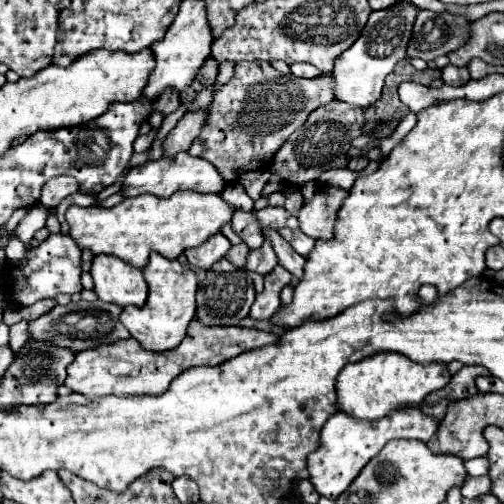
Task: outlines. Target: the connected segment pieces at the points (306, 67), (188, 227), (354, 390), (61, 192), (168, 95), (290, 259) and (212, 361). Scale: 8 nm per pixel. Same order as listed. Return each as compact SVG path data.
M292 64L290 68L294 76L302 76L302 78L316 78L322 74L316 66L310 66L310 64Z
M189 190L178 191L174 196L170 196L168 200L158 198L158 196L138 196L138 198L126 198L122 204L112 206L112 208L102 208L102 206L90 206L90 208L82 208L82 206L70 206L66 212L66 222L70 226L70 236L72 240L78 244L80 250L90 250L94 256L98 254L114 254L118 258L122 258L124 262L128 262L134 268L142 268L148 262L150 252L158 252L170 260L178 258L184 250L200 246L202 242L206 242L206 238L210 238L210 234L220 232L222 224L232 220L232 208L222 200L220 194L198 194Z
M372 354L362 362L344 366L344 370L338 374L336 380L338 408L354 418L370 420L370 404L372 404L372 420L376 420L386 416L390 410L422 404L430 392L444 388L450 382L450 378L452 376L446 364L430 362L430 366L420 366L416 362L410 362L402 354Z
M56 176L42 188L40 202L48 208L56 208L66 196L78 192L78 182L70 176Z
M170 88L166 92L162 92L156 102L152 102L152 108L160 110L164 116L174 112L178 106L180 106L180 92L178 90L170 90Z
M262 228L262 236L270 240L280 266L284 266L292 276L302 278L302 274L304 274L304 258L298 252L294 252L292 246L276 230Z
M190 322L186 338L180 342L178 348L168 352L148 352L134 338L102 344L98 348L90 348L78 352L74 362L68 366L66 386L86 398L98 398L106 394L162 394L166 386L170 386L172 378L182 374L192 366L220 366L222 362L256 348L264 348L268 344L280 342L280 338L272 332L262 332L256 328L240 328L240 326L204 326L200 322Z

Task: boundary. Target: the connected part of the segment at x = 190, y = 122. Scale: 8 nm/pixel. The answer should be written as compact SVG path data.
M200 110L200 112L194 112L194 114L184 114L182 120L178 122L178 126L166 136L166 140L162 144L164 156L174 158L178 152L188 150L192 140L200 134L204 120L206 120L206 110Z

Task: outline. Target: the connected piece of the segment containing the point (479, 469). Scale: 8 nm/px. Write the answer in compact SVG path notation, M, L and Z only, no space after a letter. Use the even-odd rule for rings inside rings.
M472 458L466 460L466 470L470 476L484 476L490 470L490 462L486 462L486 458Z

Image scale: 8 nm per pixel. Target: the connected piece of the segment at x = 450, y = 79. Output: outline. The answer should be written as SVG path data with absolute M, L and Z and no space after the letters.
M448 64L444 70L442 70L442 80L450 86L464 86L468 80L470 80L470 72L466 68L458 68L458 66L452 66Z

